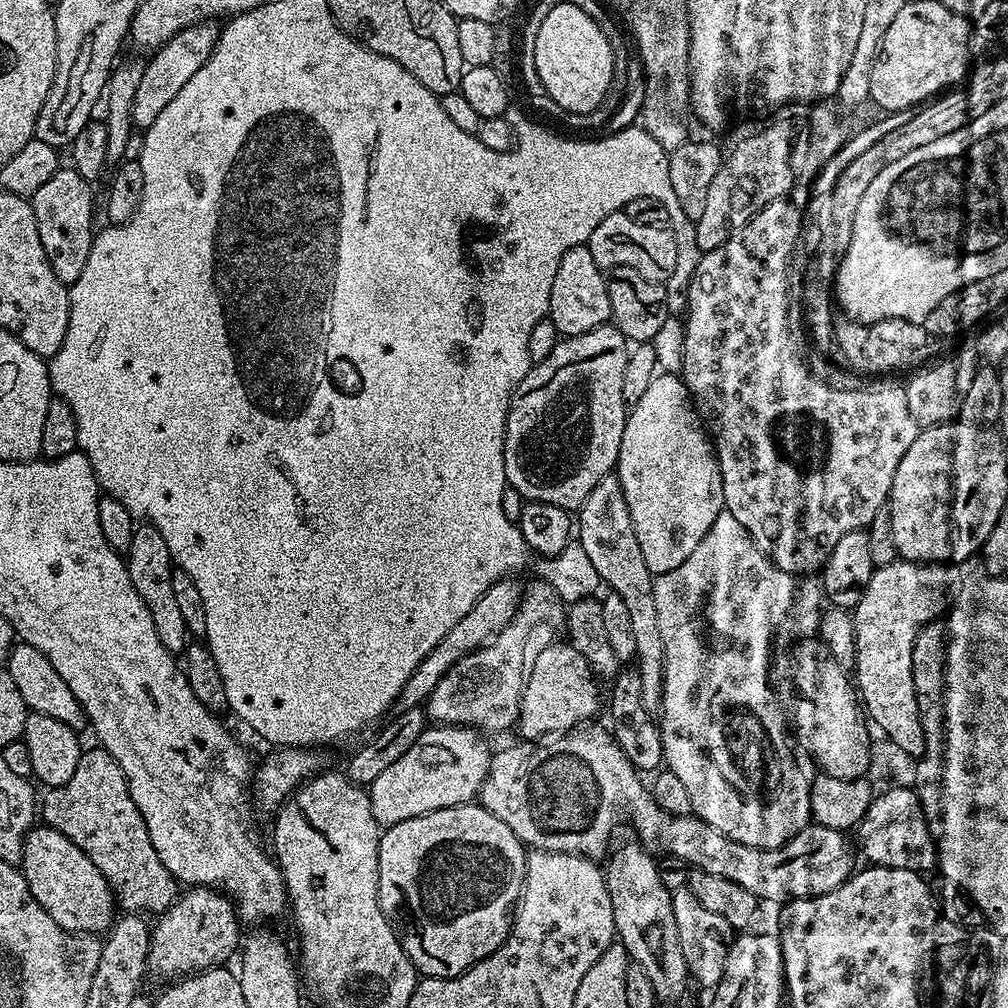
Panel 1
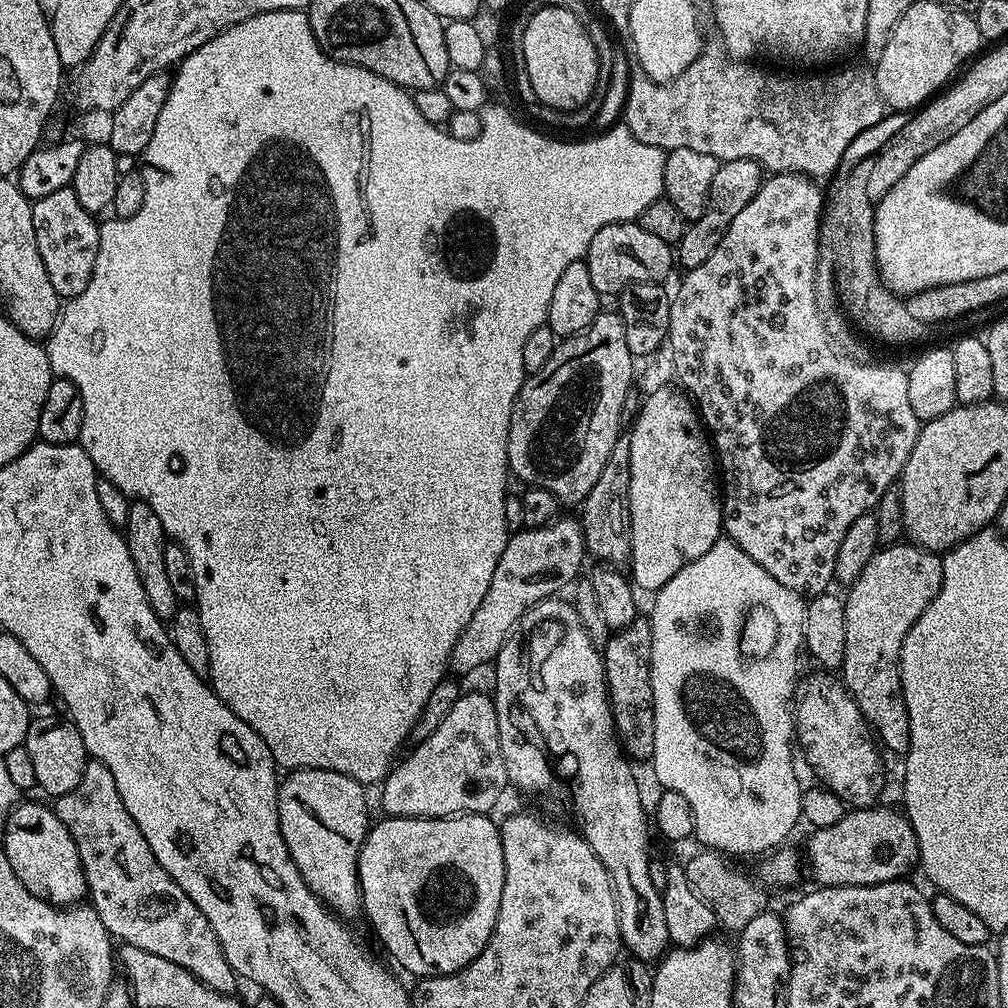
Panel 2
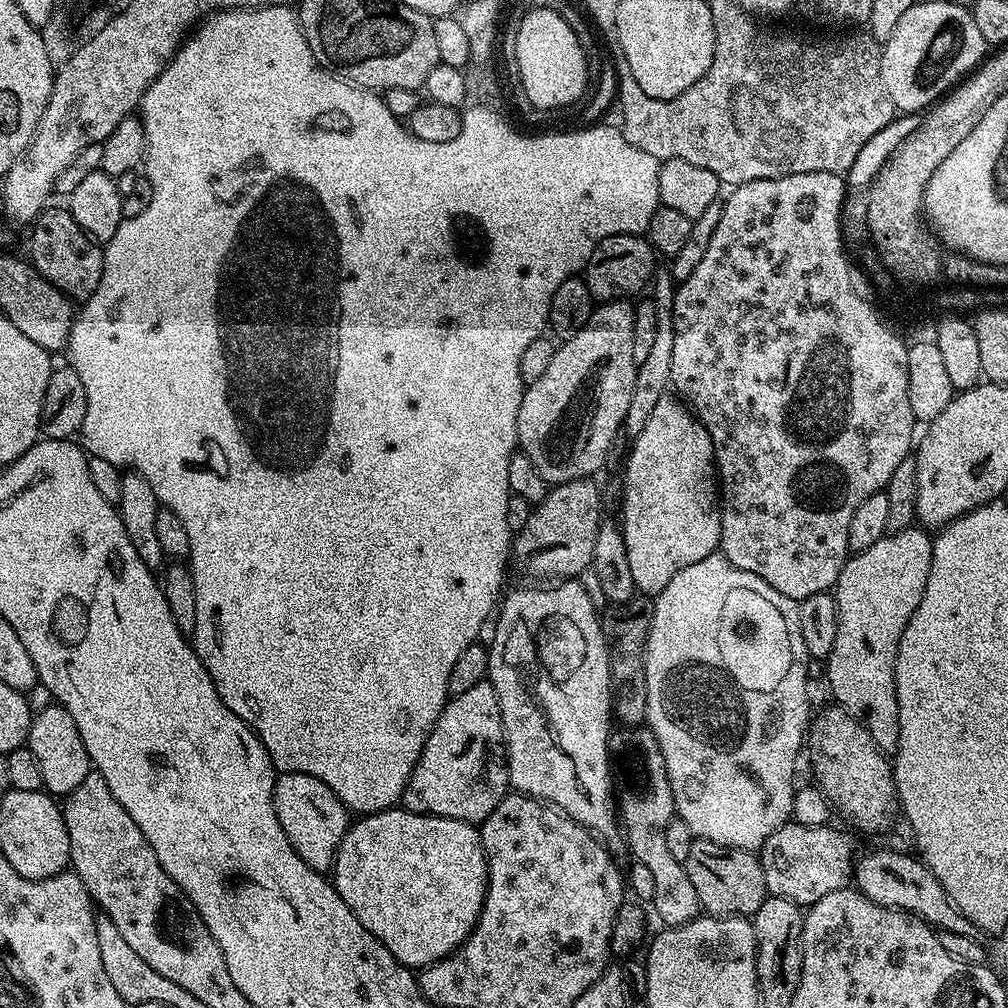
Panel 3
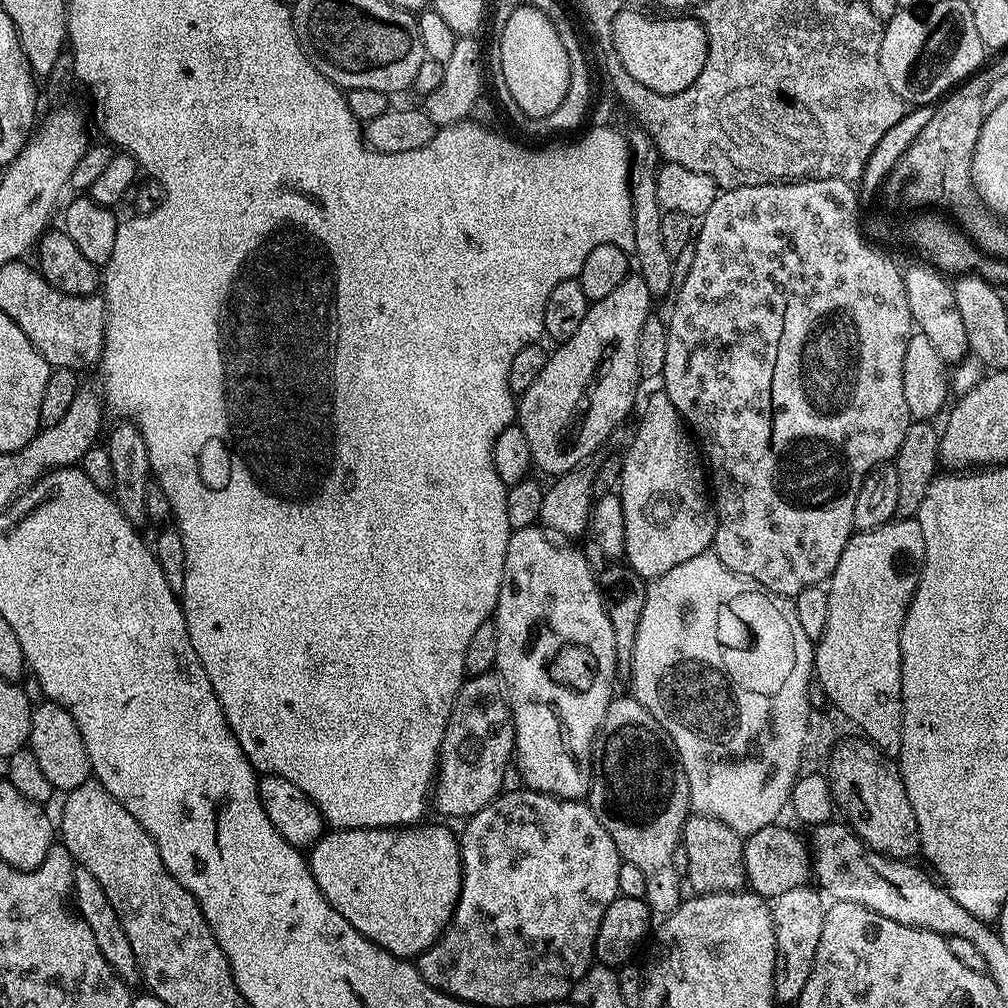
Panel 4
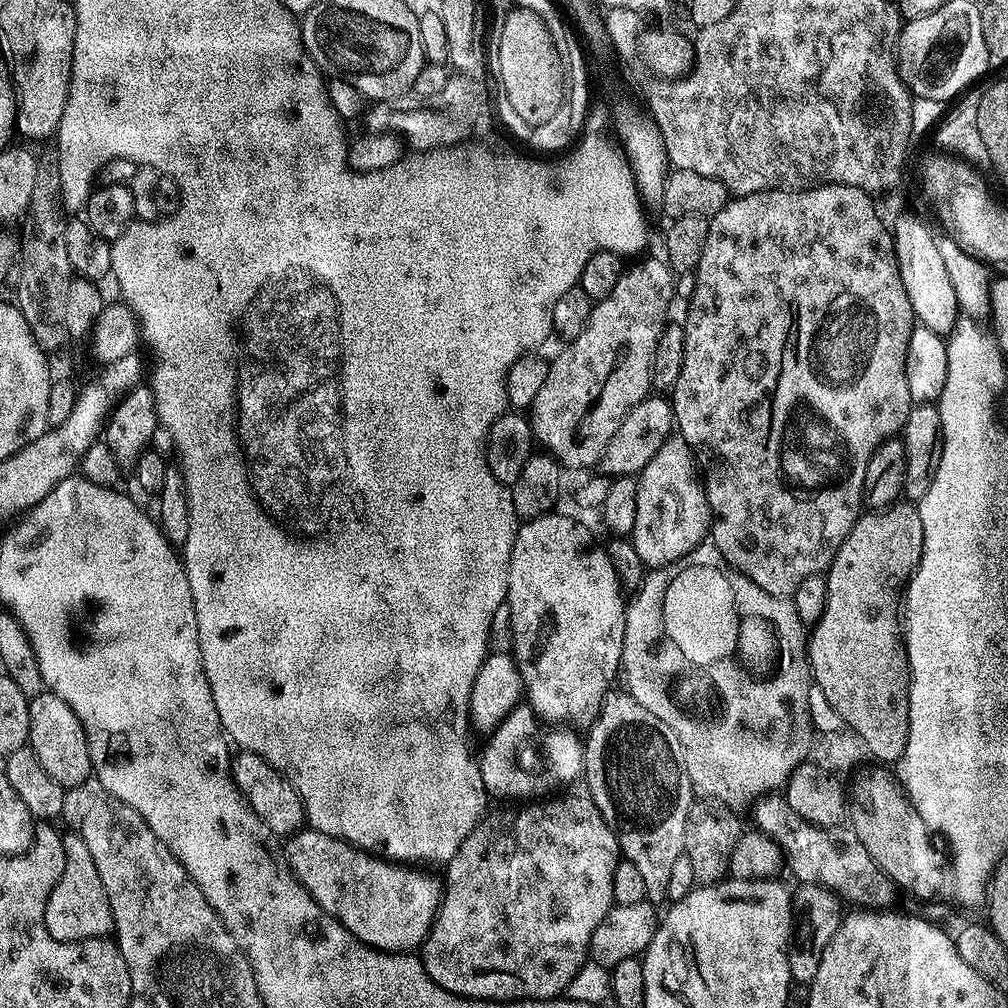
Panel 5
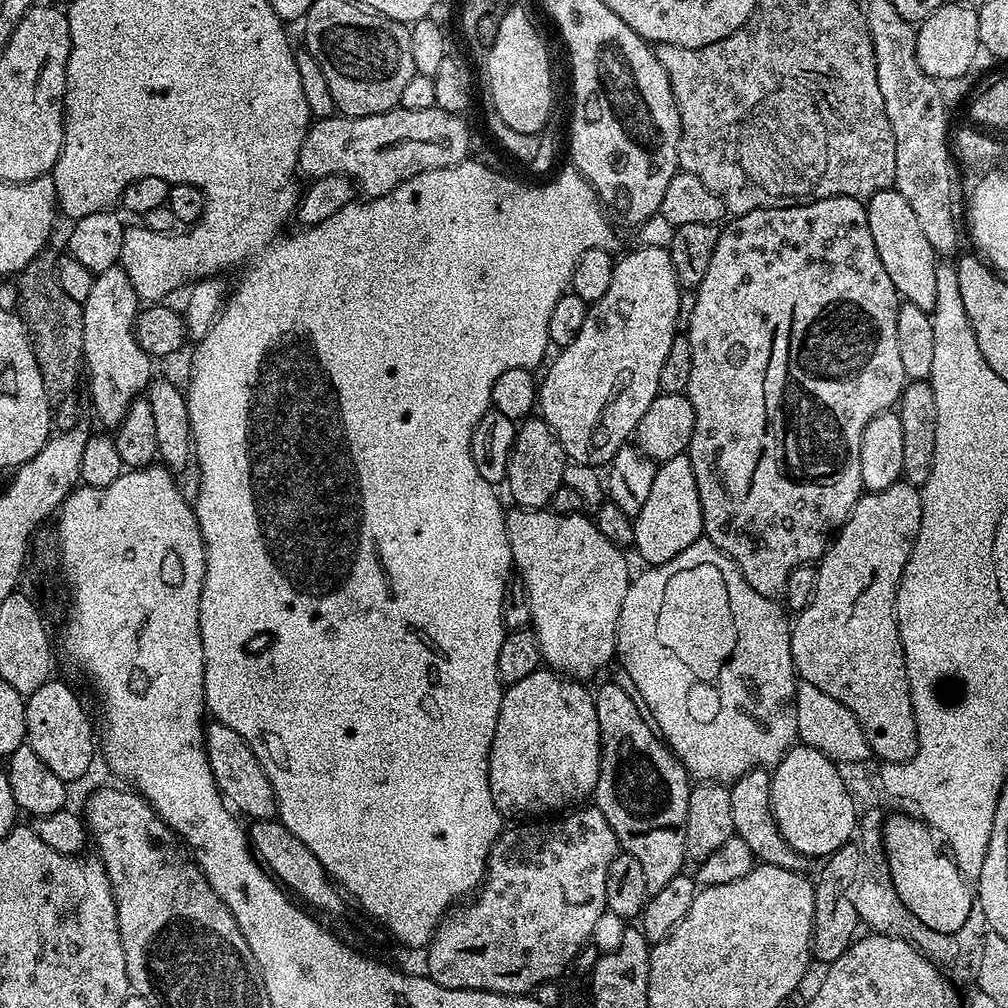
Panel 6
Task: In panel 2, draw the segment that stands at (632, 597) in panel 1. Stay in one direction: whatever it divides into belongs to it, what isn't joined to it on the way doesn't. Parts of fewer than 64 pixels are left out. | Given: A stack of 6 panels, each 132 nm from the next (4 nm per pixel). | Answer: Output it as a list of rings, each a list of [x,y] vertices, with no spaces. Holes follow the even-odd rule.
[[[621,434],[614,442],[614,450],[610,450],[610,458],[606,458],[606,466],[602,466],[602,474],[598,474],[598,482],[586,494],[584,503],[579,509],[578,521],[584,532],[584,547],[587,555],[596,562],[607,562],[612,566],[624,566],[632,558],[632,523],[630,522],[630,435]]]

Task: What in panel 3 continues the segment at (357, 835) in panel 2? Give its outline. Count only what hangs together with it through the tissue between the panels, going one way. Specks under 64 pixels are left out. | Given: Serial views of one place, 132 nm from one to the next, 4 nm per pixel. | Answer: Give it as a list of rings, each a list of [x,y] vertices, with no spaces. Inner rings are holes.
[[[301,772],[277,775],[272,791],[278,822],[294,850],[315,872],[327,873],[333,867],[336,851],[350,827],[350,813],[343,802],[318,778]]]

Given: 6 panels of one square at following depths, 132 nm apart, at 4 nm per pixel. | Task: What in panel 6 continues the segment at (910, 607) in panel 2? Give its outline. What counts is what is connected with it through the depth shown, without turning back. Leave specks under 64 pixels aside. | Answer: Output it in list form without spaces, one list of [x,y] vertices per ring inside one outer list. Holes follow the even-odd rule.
[[[897,482],[886,490],[878,490],[877,492],[865,491],[859,502],[853,506],[848,521],[835,533],[834,539],[828,545],[828,551],[820,557],[816,568],[816,589],[812,595],[812,601],[798,613],[790,628],[792,633],[792,661],[796,667],[797,677],[811,686],[816,686],[818,690],[822,690],[824,694],[830,695],[835,701],[846,706],[846,709],[850,710],[850,713],[854,714],[854,717],[861,724],[871,755],[884,764],[904,764],[907,760],[912,760],[918,750],[918,730],[916,729],[916,719],[912,709],[912,691],[908,685],[908,675],[904,665],[904,651],[902,650],[900,631],[896,621],[896,591],[900,585],[906,562],[912,553],[912,543],[916,540],[922,522],[922,502],[920,498],[921,493],[907,482]]]

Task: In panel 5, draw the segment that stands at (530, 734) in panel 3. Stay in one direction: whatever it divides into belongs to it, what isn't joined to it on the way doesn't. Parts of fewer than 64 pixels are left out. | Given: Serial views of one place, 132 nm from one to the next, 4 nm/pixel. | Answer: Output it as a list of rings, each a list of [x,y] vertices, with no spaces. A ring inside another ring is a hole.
[[[553,510],[546,516],[525,519],[516,529],[508,567],[508,620],[510,648],[520,677],[524,679],[527,703],[537,715],[550,722],[590,726],[596,720],[612,679],[621,671],[620,655],[626,630],[626,596],[620,577],[610,562],[605,545],[596,544],[592,532],[572,516],[559,516]]]

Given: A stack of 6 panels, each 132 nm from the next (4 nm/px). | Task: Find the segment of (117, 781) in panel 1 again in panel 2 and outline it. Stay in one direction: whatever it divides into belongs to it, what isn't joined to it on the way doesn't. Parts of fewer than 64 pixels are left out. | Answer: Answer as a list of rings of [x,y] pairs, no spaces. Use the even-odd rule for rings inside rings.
[[[89,759],[82,782],[74,790],[55,797],[54,807],[62,826],[74,838],[88,883],[87,895],[96,896],[94,907],[108,933],[120,944],[150,950],[150,954],[158,954],[158,958],[190,970],[194,978],[214,990],[235,993],[236,971],[226,962],[226,954],[222,954],[222,946],[206,914],[162,870],[158,858],[154,858],[154,850],[150,850],[150,842],[142,838],[142,830],[138,830],[126,806],[122,806],[122,794],[118,794],[118,785],[108,767]]]

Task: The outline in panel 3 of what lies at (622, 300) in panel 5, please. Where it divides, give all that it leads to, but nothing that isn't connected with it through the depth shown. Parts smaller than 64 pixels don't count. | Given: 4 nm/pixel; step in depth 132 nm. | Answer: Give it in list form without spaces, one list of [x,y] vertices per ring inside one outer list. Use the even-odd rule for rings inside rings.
[[[627,299],[609,300],[601,303],[593,311],[588,323],[582,328],[577,328],[565,339],[568,341],[564,345],[561,343],[557,347],[554,359],[550,361],[549,368],[542,373],[542,378],[538,378],[538,382],[525,387],[522,406],[518,410],[518,426],[516,427],[518,448],[523,455],[530,458],[530,462],[534,462],[538,474],[542,474],[542,478],[547,480],[549,485],[568,483],[571,480],[582,480],[591,477],[594,474],[591,472],[598,471],[600,467],[603,469],[608,459],[608,451],[612,449],[612,443],[621,435],[626,410],[630,410],[630,398],[634,394],[634,378],[636,377],[636,363],[634,362],[634,318],[636,317],[636,310],[630,304],[628,308],[628,304]]]

